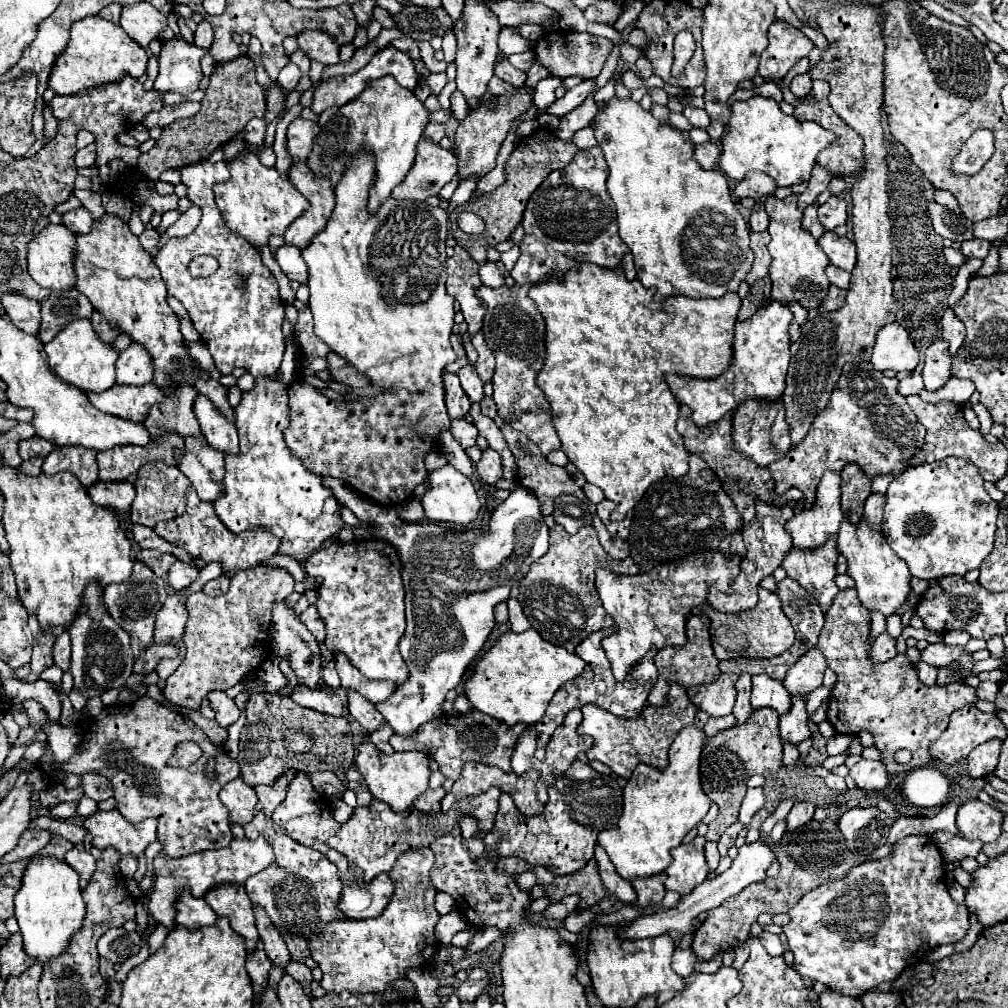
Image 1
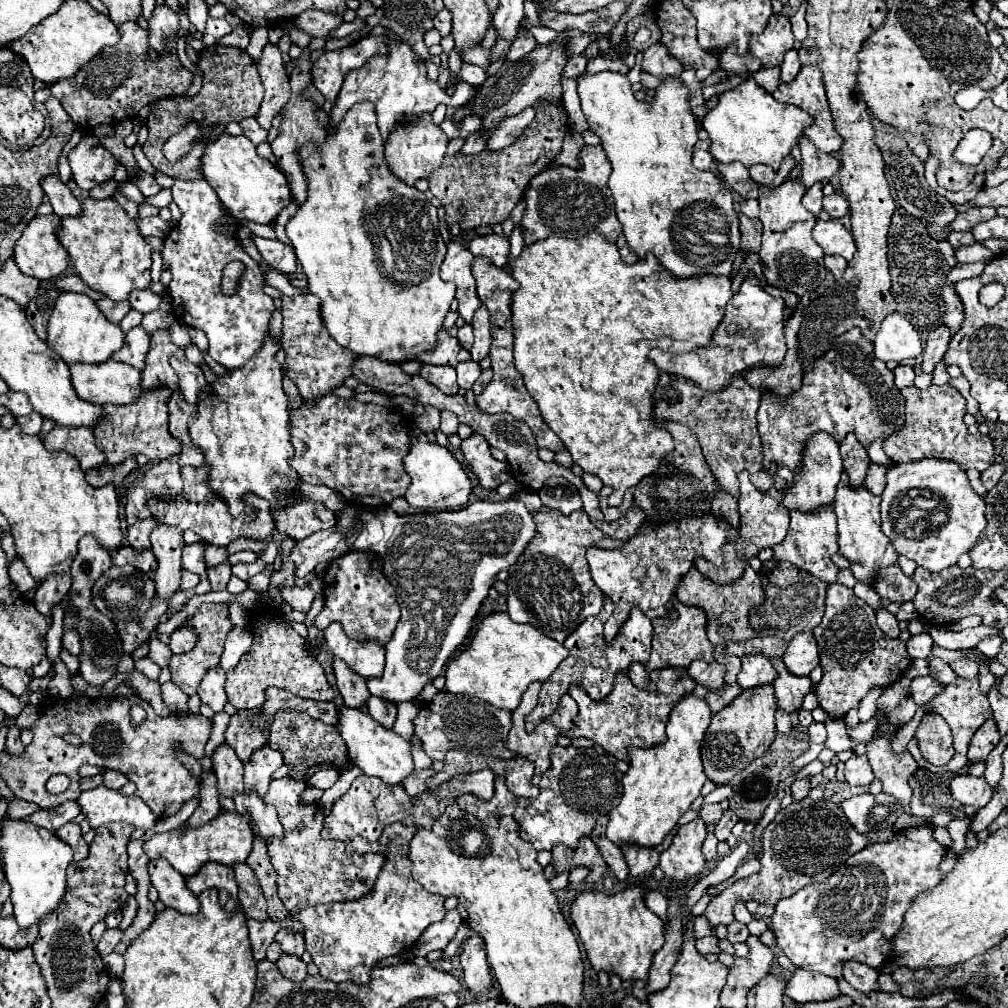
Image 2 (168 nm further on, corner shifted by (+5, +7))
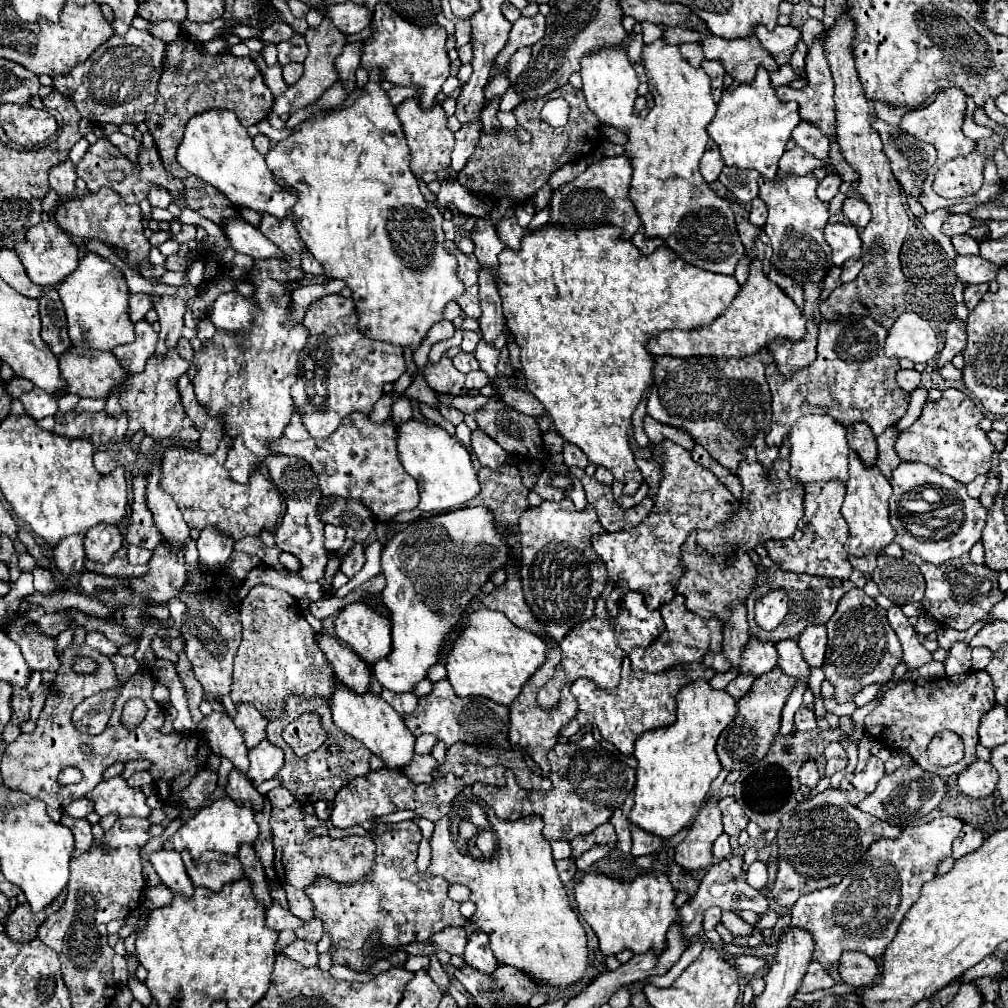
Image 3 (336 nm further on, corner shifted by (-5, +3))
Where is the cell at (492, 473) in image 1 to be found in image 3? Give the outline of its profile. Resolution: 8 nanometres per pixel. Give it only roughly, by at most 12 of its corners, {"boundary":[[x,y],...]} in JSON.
{"boundary":[[480,429],[472,431],[472,451],[480,465],[498,469],[508,453]]}

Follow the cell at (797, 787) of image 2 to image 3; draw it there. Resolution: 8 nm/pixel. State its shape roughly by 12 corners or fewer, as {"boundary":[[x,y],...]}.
{"boundary":[[814,759],[800,767],[800,783],[816,787],[820,773]]}

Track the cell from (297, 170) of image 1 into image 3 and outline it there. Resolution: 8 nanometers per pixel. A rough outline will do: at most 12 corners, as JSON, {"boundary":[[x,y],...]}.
{"boundary":[[324,17],[304,33],[304,75],[274,99],[292,114],[338,79],[334,59],[348,37]]}

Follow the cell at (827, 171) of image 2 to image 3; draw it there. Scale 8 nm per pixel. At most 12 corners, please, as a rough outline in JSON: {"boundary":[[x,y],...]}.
{"boundary":[[800,121],[792,131],[796,145],[822,159],[826,171],[830,139],[822,129]]}

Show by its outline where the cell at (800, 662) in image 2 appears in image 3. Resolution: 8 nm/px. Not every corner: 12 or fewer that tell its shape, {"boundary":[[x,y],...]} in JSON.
{"boundary":[[810,625],[798,645],[810,667],[822,667],[826,625]]}

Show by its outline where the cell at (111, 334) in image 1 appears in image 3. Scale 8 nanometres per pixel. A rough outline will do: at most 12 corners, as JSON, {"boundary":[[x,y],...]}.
{"boundary":[[146,293],[130,295],[130,319],[138,323],[152,309]]}

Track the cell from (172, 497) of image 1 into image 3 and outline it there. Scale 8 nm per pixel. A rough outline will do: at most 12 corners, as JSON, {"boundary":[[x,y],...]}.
{"boundary":[[146,477],[132,481],[132,513],[124,539],[154,549],[160,529],[146,507]]}

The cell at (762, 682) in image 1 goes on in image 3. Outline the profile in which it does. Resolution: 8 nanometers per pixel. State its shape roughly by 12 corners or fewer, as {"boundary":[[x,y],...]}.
{"boundary":[[750,635],[742,675],[764,675],[778,663],[776,647]]}

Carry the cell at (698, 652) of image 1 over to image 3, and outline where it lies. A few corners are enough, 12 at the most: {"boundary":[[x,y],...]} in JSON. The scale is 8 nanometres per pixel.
{"boundary":[[678,593],[662,605],[666,629],[632,649],[634,669],[702,663],[722,649],[722,625],[690,613]]}

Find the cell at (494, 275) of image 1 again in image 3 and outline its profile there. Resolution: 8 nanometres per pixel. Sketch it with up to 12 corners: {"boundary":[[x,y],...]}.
{"boundary":[[516,217],[498,221],[496,229],[506,247],[520,249],[524,229]]}

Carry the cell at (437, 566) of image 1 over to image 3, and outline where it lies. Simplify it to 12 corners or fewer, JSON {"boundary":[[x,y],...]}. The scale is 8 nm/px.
{"boundary":[[484,507],[406,523],[382,549],[392,653],[412,691],[508,561]]}

